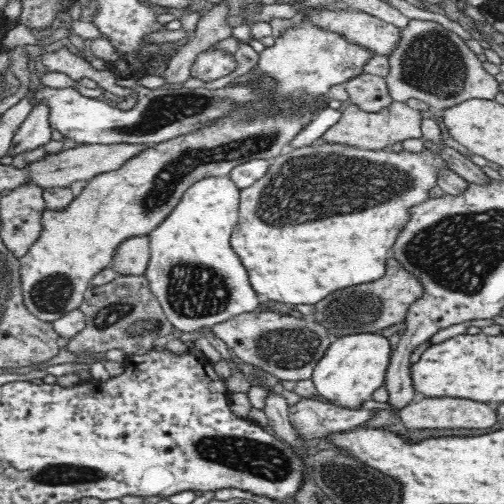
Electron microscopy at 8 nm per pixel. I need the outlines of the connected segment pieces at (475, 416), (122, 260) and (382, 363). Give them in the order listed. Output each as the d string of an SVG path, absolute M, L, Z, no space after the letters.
M419 397L397 411L399 417L410 430L422 428L488 428L497 422L496 404L476 402L466 398L426 398Z
M135 236L123 242L121 251L113 256L110 267L118 275L138 277L145 274L149 260L149 237Z
M362 332L334 337L324 356L316 363L312 382L319 396L328 403L344 408L363 408L371 405L374 390L385 384L391 361L392 346L381 332Z

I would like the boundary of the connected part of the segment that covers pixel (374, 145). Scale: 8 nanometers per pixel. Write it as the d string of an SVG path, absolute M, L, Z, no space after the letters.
M392 101L386 108L378 112L366 112L355 104L350 104L342 112L342 116L331 126L316 142L330 142L350 144L352 147L359 147L368 150L383 150L394 142L402 142L410 138L422 137L422 112L410 108L407 103Z

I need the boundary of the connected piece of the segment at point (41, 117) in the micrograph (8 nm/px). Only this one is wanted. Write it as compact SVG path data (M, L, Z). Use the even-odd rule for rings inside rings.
M46 105L35 106L15 132L7 158L8 156L14 158L20 154L38 150L50 141L51 130L50 125L48 125L48 107Z

